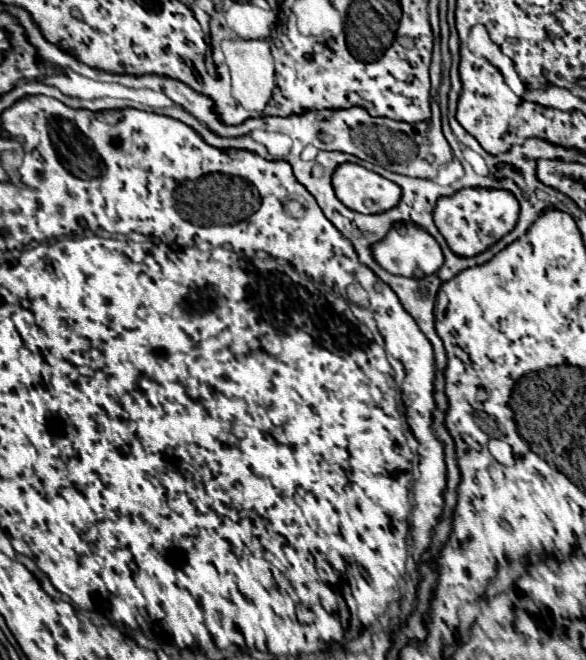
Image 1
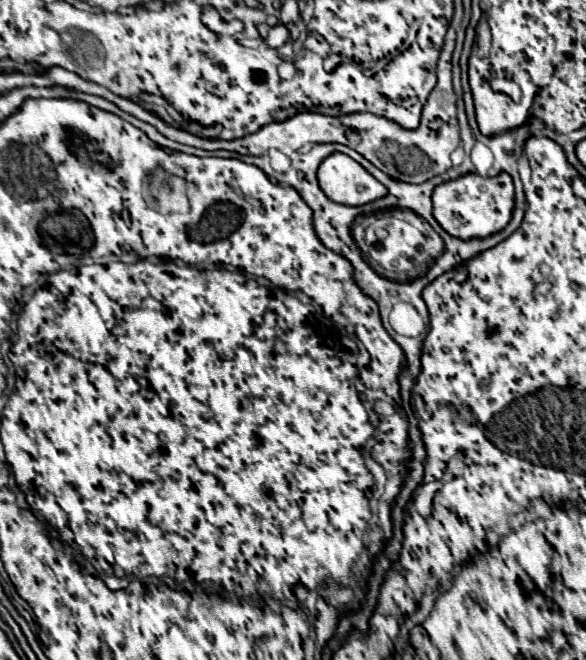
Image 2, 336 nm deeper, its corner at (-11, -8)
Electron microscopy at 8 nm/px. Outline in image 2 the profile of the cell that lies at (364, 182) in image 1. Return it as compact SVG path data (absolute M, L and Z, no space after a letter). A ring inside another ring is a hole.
M333 152L321 162L317 180L333 202L347 206L361 206L387 194L381 182L377 182L359 162L341 152Z

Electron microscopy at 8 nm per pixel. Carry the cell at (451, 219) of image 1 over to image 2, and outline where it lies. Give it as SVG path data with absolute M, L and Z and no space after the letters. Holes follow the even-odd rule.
M475 172L465 174L457 180L443 182L435 186L433 190L433 216L441 224L445 232L449 232L455 238L471 240L471 238L485 238L491 236L507 226L513 214L513 182L507 172L501 172L499 176L479 176Z

